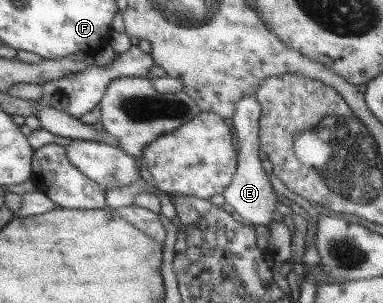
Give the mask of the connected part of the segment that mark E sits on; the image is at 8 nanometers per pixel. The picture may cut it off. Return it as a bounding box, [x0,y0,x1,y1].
[220,95,277,225]

